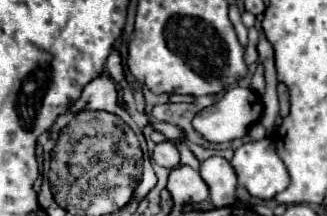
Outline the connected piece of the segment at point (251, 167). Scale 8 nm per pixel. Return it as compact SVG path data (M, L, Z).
M270 137L238 147L232 157L232 167L238 175L238 183L256 199L274 199L290 185L288 169L278 157Z

